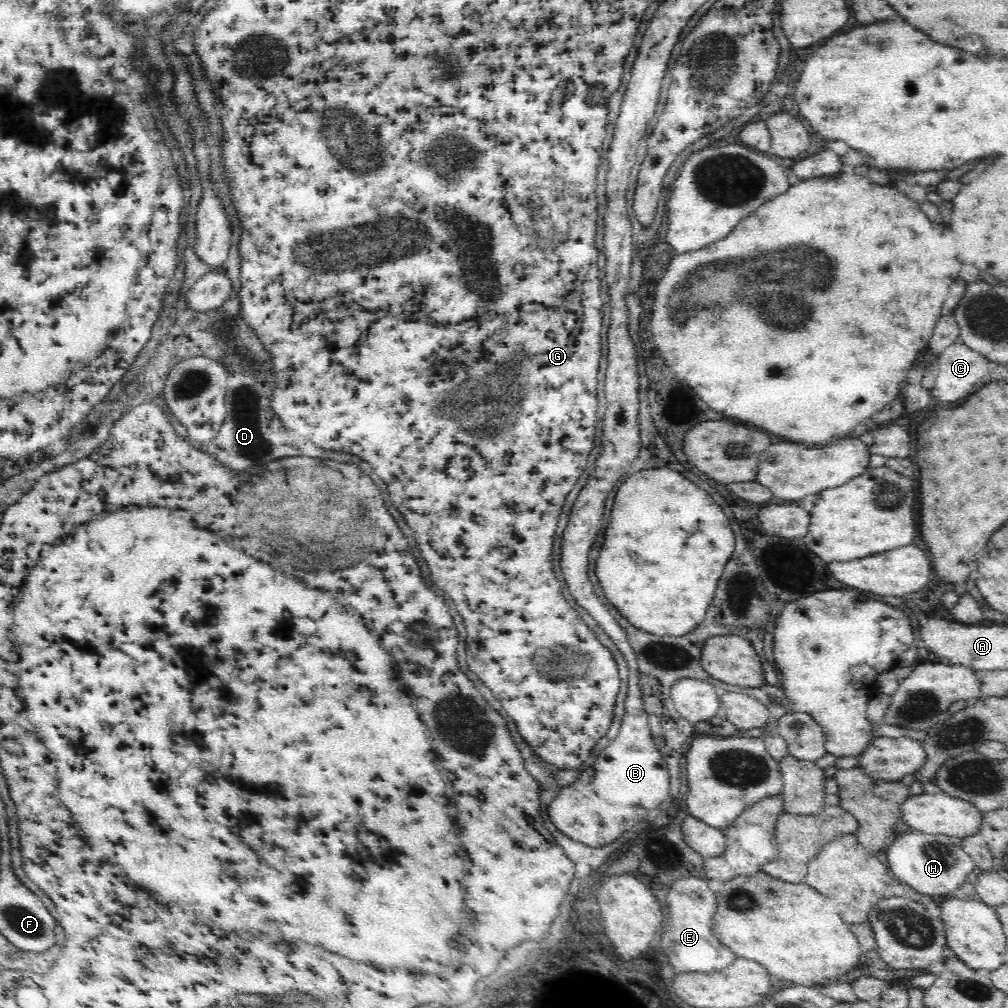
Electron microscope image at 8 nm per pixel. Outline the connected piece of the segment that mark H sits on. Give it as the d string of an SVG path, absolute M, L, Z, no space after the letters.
M909 830L894 836L887 847L886 854L893 879L934 898L951 897L952 892L961 888L961 884L975 868L975 862L959 841L946 835Z

